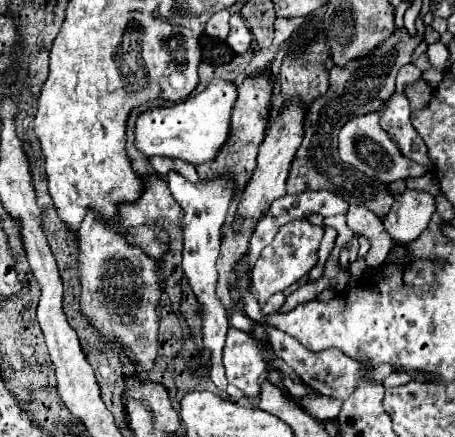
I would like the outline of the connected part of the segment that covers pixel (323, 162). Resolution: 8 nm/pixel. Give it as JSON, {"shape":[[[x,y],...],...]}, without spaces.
{"shape":[[[407,30],[395,32],[395,48],[377,48],[375,54],[353,60],[345,68],[333,66],[329,72],[329,90],[325,96],[317,98],[313,106],[309,106],[305,114],[305,132],[303,142],[293,158],[289,178],[287,178],[287,194],[301,194],[305,190],[329,190],[345,198],[349,204],[361,204],[369,208],[377,218],[385,218],[385,212],[389,212],[393,204],[393,196],[387,194],[387,184],[365,176],[363,172],[355,172],[349,164],[343,164],[337,156],[337,134],[341,126],[351,118],[359,114],[367,114],[373,110],[379,110],[379,106],[389,100],[389,96],[395,92],[395,76],[403,64],[411,62],[411,52],[417,44],[421,44],[423,38],[419,34],[411,36]]]}

